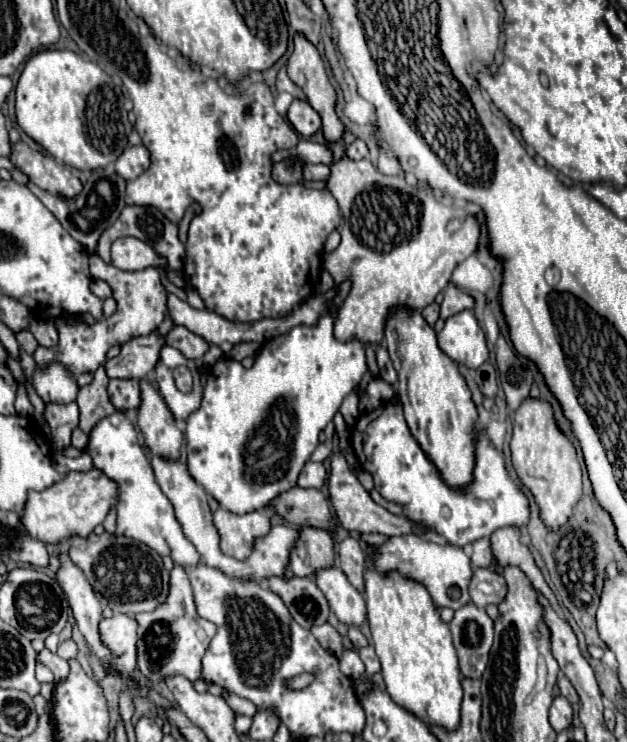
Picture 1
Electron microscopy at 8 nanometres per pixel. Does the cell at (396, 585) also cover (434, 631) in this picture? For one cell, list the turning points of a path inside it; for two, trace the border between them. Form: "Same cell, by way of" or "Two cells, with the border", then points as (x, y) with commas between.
Same cell, by way of (430, 614)

